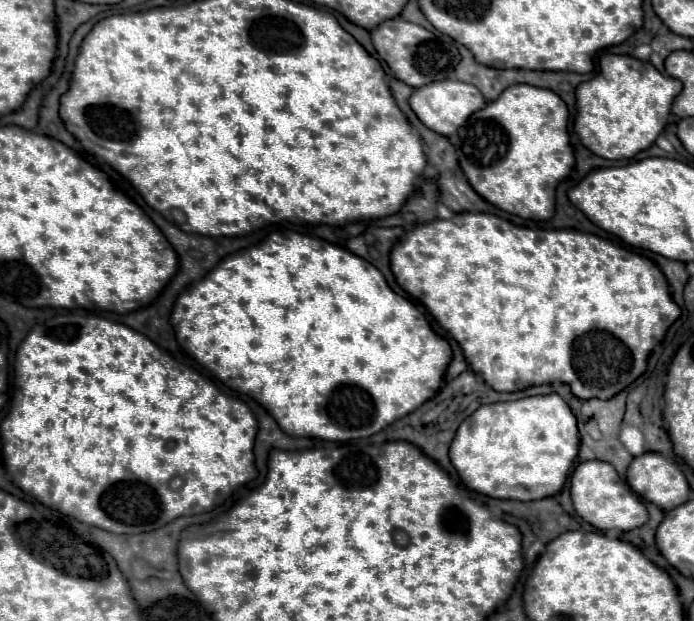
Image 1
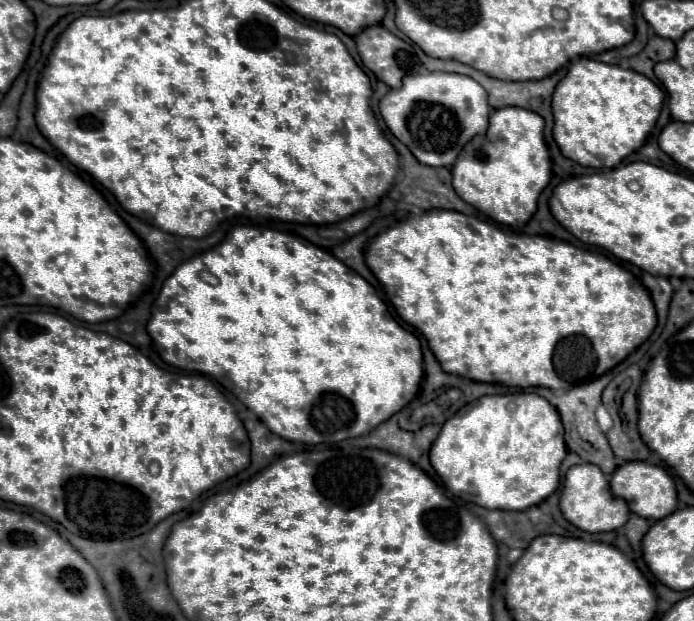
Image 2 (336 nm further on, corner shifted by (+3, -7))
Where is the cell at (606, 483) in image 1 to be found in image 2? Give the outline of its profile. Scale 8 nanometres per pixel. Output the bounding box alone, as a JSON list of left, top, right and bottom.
[560,463,630,533]

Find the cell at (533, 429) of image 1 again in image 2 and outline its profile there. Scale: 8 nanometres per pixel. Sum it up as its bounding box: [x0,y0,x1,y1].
[430,393,566,511]

